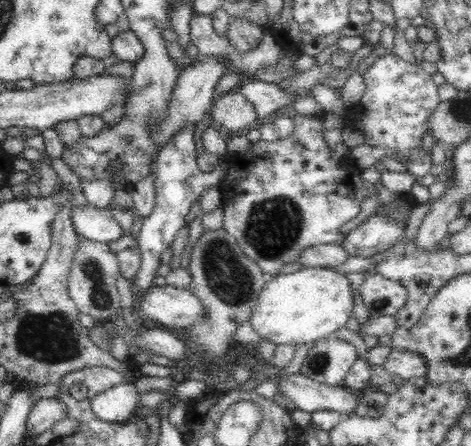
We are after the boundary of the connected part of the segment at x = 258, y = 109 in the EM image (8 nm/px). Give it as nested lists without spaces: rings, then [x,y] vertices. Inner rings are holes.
[[[243,80],[234,89],[241,93],[250,103],[253,104],[255,114],[260,121],[264,121],[265,117],[282,107],[285,103],[296,100],[289,91],[280,91],[276,84],[266,83],[262,80]]]

